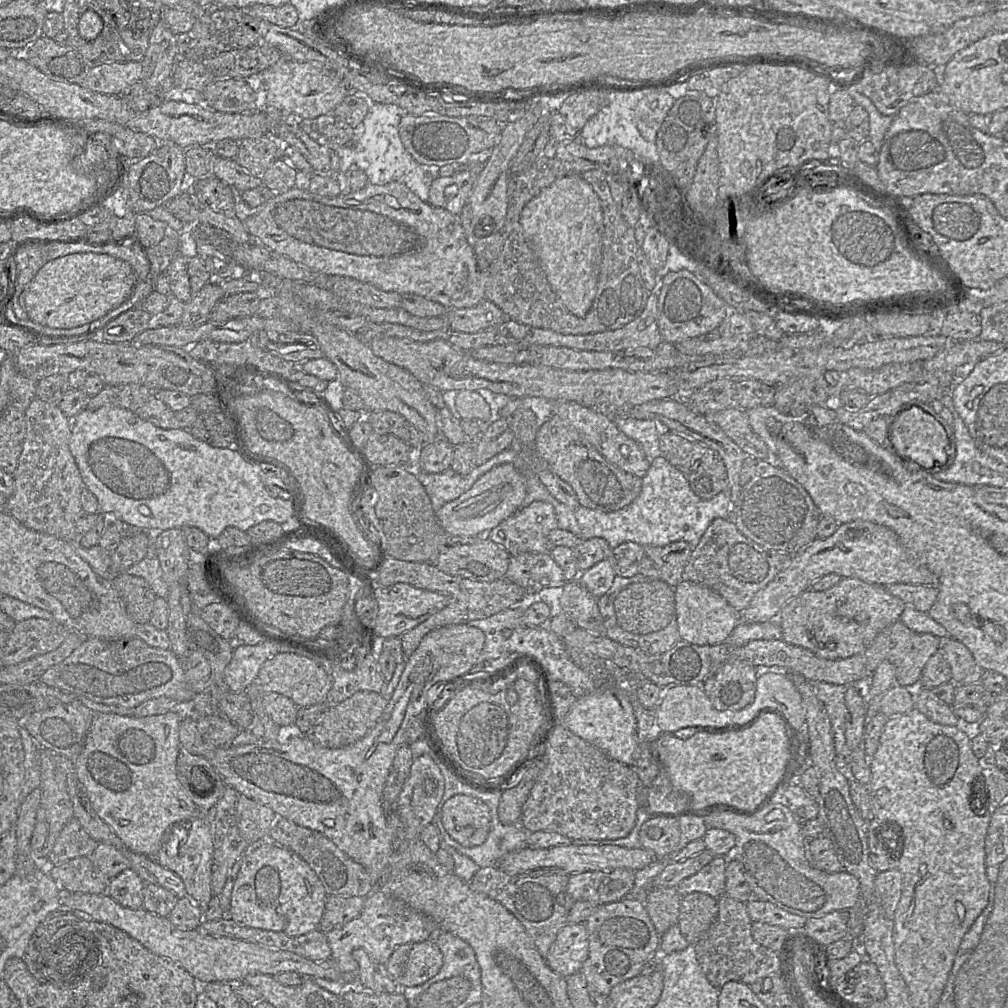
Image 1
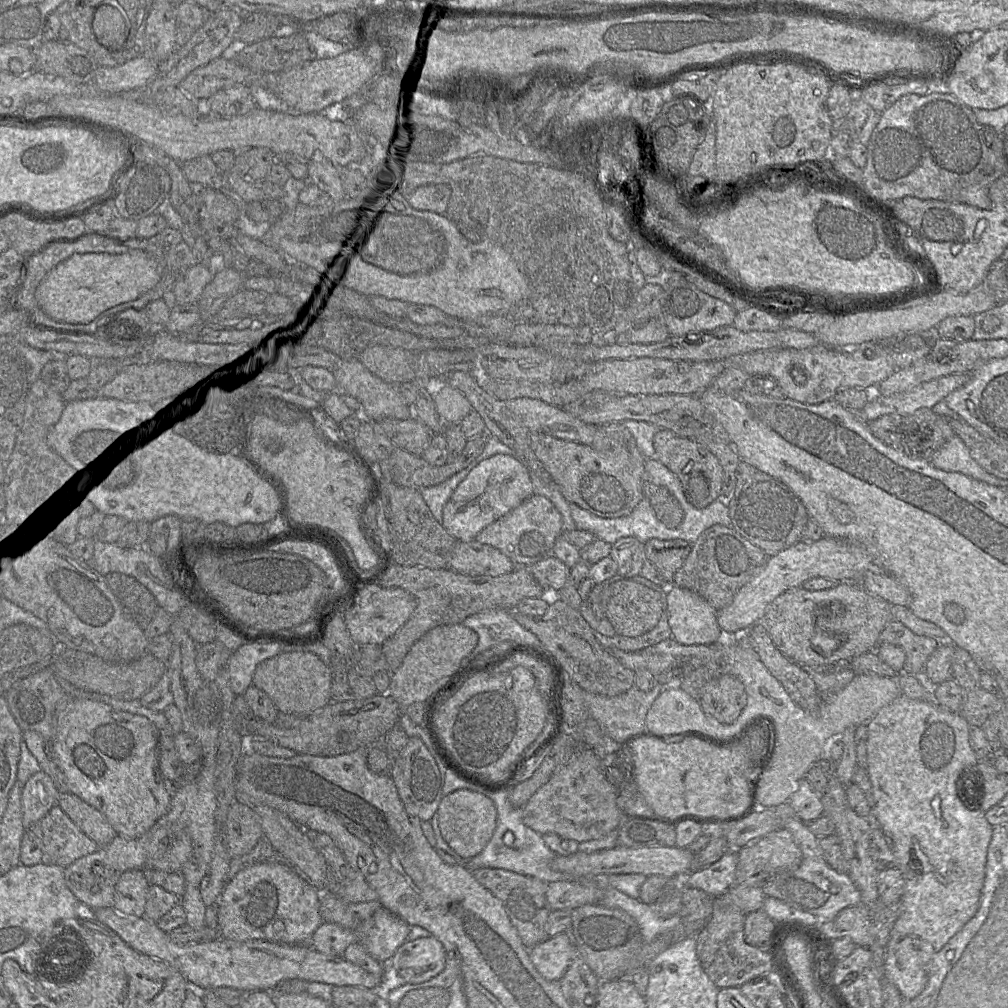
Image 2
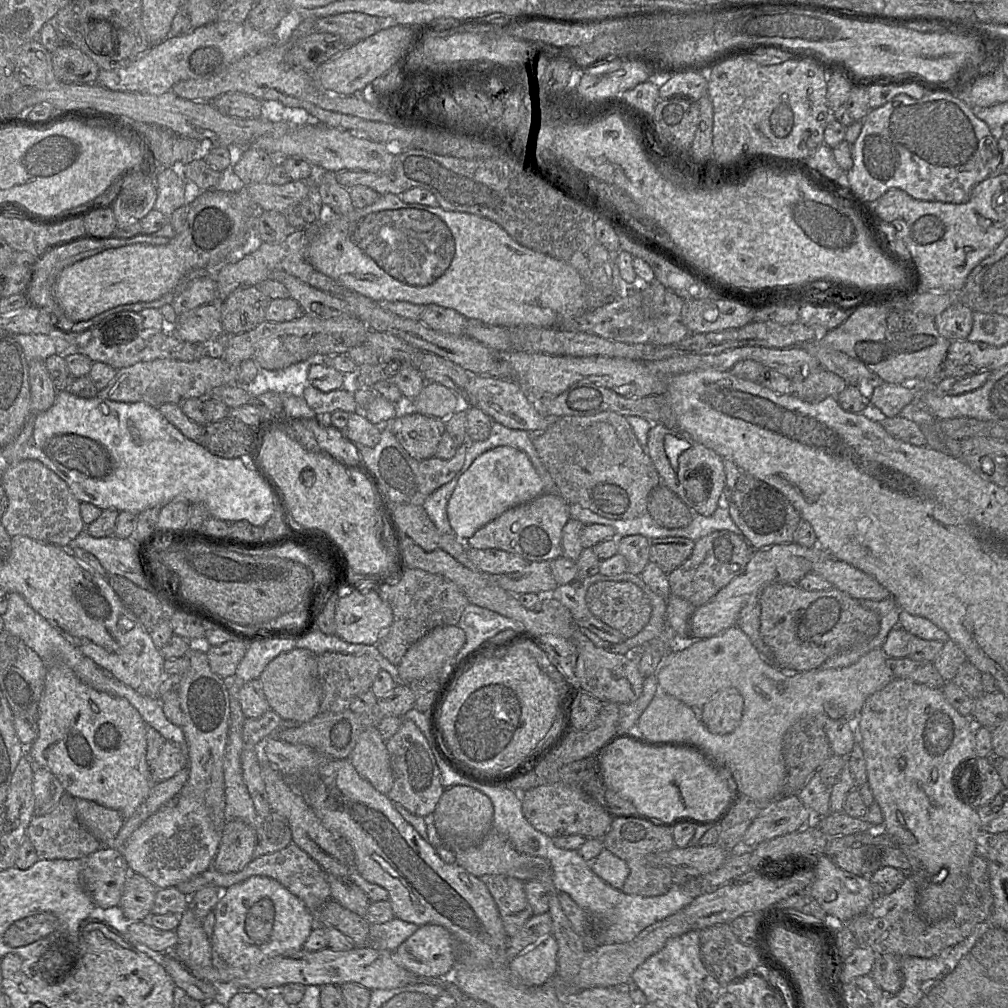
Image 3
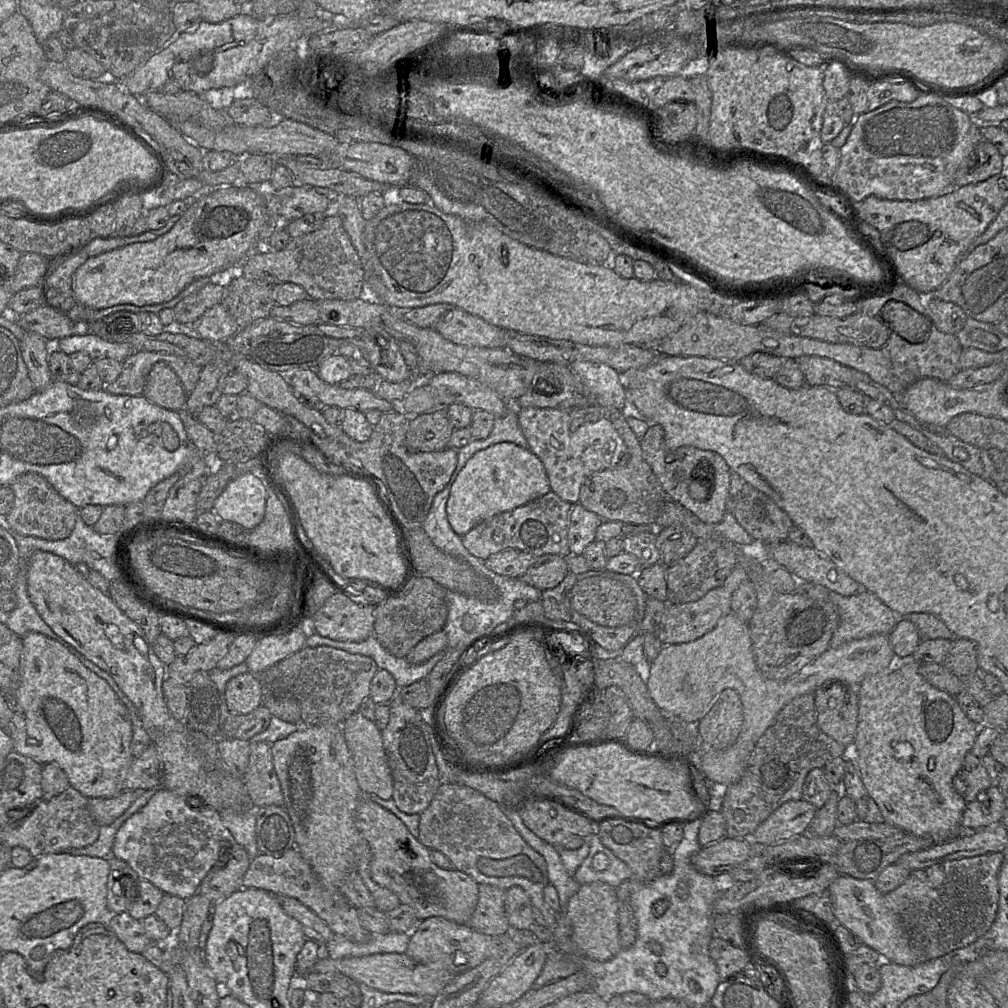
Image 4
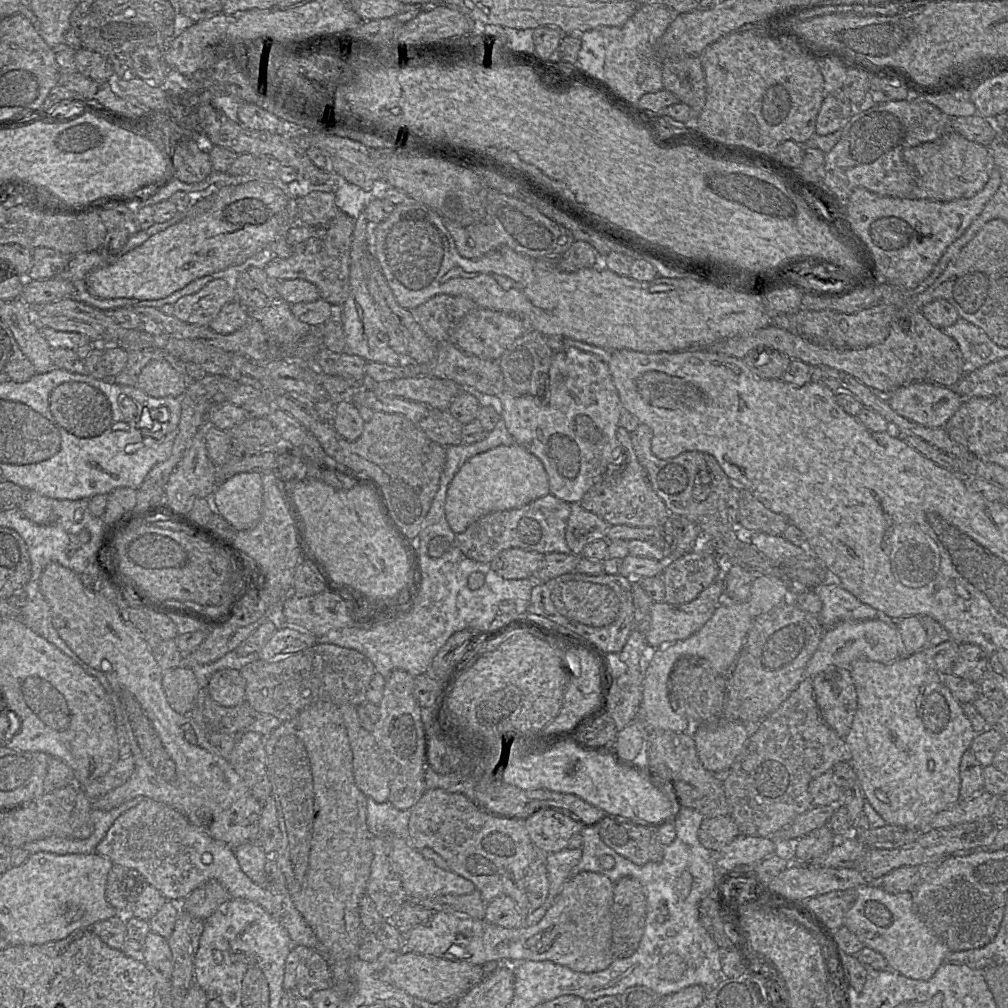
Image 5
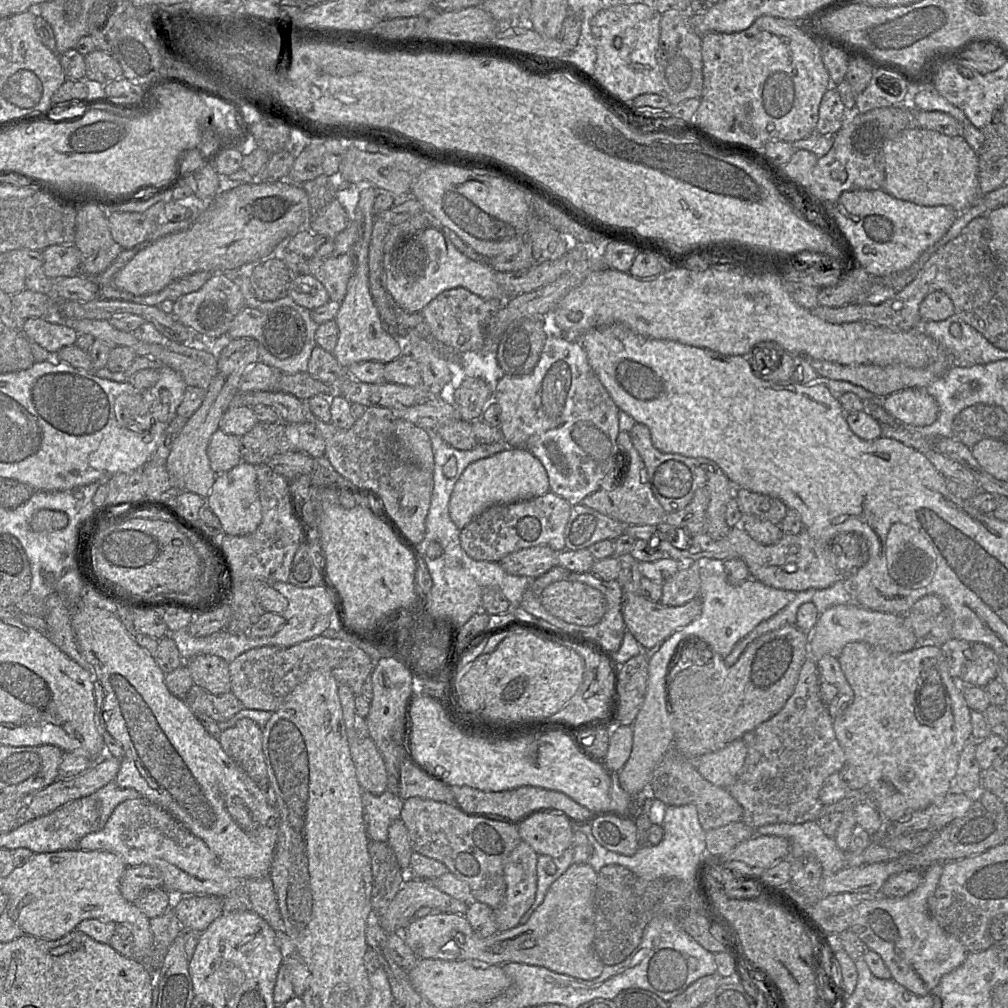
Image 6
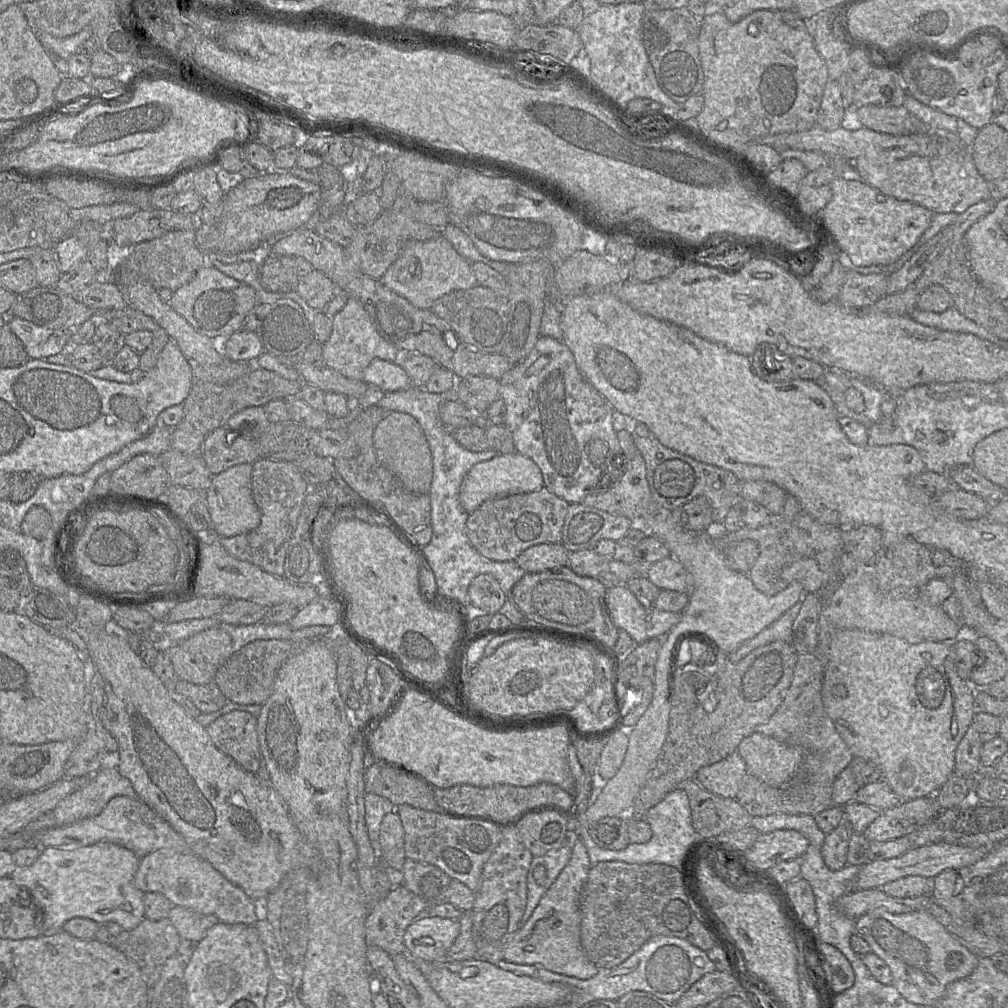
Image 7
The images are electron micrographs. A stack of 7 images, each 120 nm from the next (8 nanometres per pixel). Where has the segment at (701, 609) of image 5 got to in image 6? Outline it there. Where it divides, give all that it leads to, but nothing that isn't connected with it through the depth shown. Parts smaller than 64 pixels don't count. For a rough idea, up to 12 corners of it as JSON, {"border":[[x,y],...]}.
{"border":[[625,594],[626,630],[655,651],[702,612],[699,596],[666,606]]}

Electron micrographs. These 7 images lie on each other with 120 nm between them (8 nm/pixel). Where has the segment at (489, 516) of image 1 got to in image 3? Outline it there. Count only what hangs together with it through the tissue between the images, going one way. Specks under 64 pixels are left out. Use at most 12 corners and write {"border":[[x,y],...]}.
{"border":[[498,446],[460,476],[447,505],[465,542],[545,492],[525,452]]}

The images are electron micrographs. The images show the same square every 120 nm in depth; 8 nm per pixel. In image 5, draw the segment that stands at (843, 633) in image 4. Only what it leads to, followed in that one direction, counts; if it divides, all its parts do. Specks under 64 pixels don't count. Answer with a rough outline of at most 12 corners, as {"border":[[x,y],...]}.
{"border":[[836,580],[812,590],[824,630],[882,616]]}

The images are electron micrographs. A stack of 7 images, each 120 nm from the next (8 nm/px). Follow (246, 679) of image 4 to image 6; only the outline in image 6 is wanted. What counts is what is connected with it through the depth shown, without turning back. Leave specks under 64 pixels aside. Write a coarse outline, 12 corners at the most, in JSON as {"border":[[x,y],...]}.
{"border":[[200,655],[185,661],[194,685],[231,692],[229,663]]}

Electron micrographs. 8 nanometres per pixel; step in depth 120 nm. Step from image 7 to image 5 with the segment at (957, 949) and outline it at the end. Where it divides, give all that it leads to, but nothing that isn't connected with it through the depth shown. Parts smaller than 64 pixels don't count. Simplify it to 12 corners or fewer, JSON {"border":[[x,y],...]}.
{"border":[[855,890],[844,926],[890,969],[932,978],[950,950],[912,893]]}

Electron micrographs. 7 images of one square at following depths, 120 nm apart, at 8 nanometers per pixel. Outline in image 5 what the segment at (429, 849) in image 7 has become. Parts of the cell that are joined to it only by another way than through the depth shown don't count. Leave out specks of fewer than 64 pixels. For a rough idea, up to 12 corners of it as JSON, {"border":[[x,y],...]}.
{"border":[[426,790],[410,844],[430,848],[486,903],[530,912],[538,857],[523,823]]}

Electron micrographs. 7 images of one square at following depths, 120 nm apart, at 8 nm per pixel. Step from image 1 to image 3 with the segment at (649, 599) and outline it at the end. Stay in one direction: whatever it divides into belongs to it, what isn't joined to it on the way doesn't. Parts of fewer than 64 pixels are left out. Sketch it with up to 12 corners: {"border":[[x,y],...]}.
{"border":[[628,581],[597,582],[585,600],[596,618],[637,635],[650,600]]}

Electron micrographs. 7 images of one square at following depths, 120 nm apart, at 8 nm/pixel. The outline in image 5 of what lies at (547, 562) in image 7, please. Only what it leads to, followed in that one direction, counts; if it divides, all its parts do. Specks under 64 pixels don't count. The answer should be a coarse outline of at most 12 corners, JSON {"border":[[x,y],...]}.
{"border":[[502,551],[490,566],[504,579],[532,578],[544,555]]}

